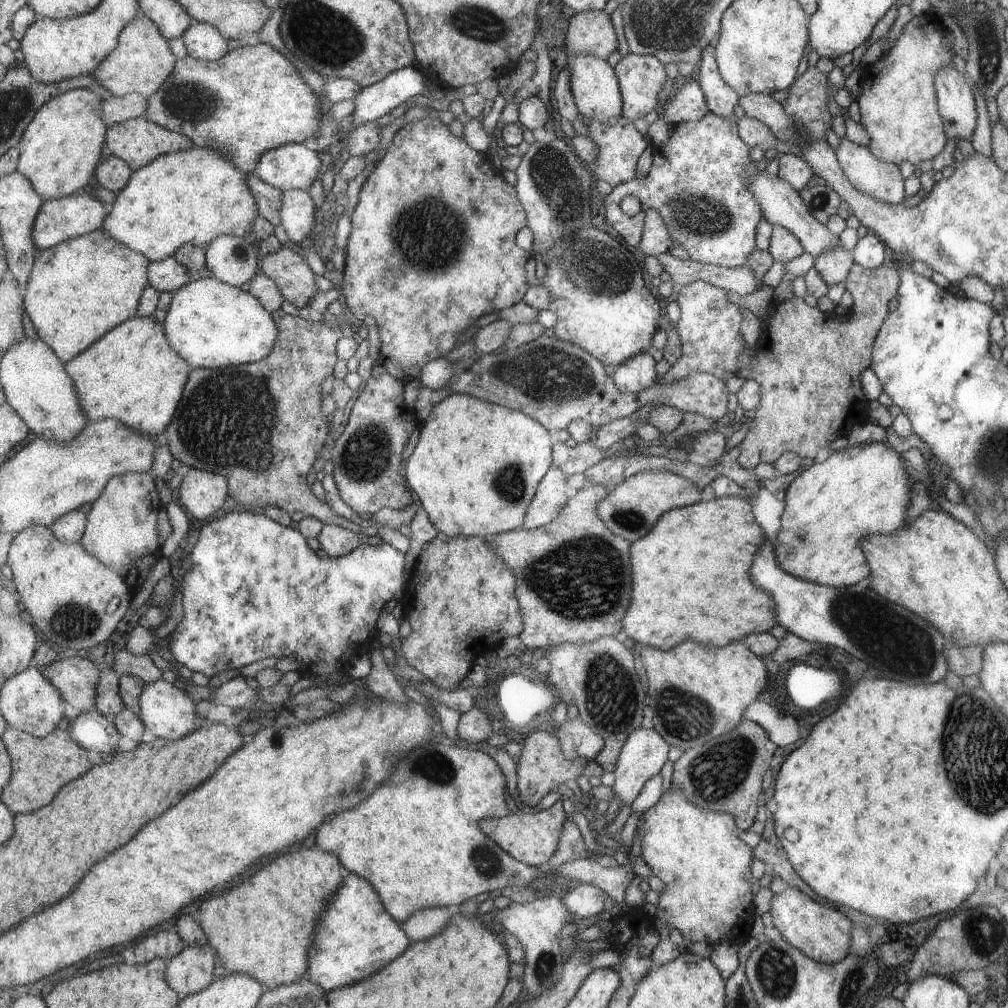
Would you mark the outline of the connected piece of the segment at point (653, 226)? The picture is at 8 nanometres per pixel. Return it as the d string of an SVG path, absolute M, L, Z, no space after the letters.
M648 208L643 214L642 235L638 247L645 255L667 253L673 246L666 226L654 208Z

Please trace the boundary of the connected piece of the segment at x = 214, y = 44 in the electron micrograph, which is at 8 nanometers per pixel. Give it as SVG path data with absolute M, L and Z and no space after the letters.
M193 22L182 34L188 56L197 60L216 61L229 52L226 37L209 23Z

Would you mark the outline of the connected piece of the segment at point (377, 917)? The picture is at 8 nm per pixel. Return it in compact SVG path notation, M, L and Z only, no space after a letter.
M350 872L318 924L310 948L307 977L328 993L379 972L399 958L409 944L402 923L388 911L371 881Z

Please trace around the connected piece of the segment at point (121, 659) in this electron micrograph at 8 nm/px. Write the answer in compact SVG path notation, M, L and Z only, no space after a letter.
M125 648L116 656L113 670L122 677L123 675L135 675L145 682L152 683L163 678L164 665L158 665L151 654L132 655Z

